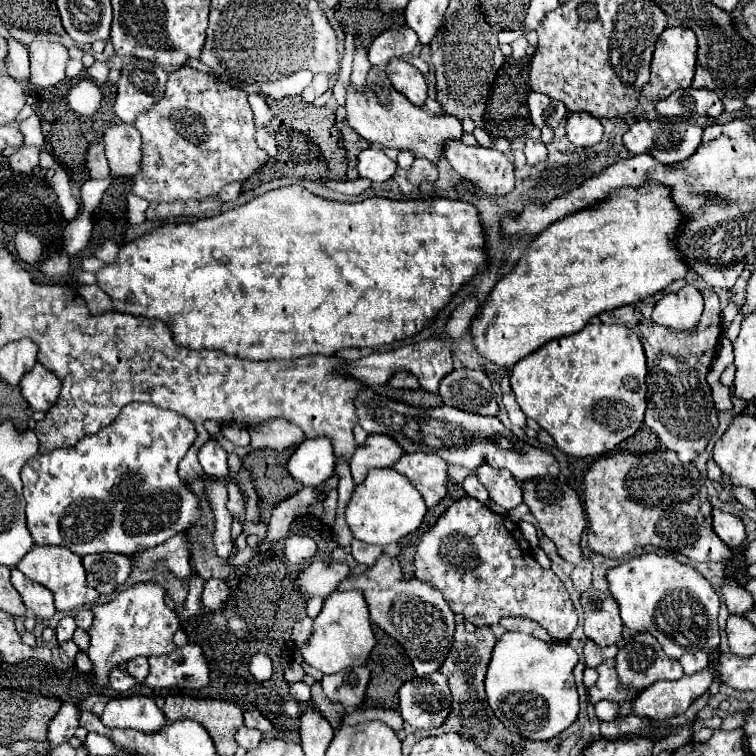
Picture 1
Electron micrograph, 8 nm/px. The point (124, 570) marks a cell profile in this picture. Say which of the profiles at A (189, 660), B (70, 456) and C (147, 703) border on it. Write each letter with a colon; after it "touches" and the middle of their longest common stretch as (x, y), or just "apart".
A: apart
B: touches (108, 551)
C: apart

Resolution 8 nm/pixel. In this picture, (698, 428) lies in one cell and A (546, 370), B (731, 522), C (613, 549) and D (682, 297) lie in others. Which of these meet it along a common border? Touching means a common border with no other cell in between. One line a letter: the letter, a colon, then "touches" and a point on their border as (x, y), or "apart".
A: touches (645, 397)
B: apart
C: touches (677, 455)
D: touches (701, 313)

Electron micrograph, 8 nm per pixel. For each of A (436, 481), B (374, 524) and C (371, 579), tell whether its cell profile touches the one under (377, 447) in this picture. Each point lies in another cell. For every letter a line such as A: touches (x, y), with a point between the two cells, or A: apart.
A: touches (397, 459)
B: touches (371, 469)
C: apart

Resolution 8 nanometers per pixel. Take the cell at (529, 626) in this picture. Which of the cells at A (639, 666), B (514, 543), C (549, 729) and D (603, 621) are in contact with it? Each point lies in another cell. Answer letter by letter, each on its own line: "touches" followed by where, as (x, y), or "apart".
A: apart
B: touches (533, 620)
C: touches (530, 635)
D: apart

